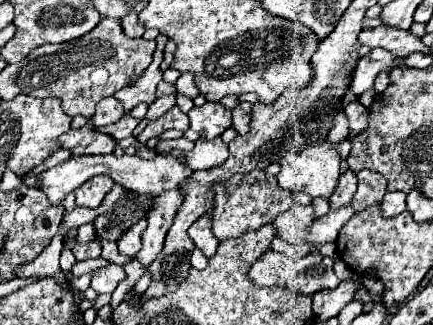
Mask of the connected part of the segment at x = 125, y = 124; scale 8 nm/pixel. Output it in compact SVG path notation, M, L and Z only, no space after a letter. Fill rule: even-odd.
M125 114L117 124L109 124L105 128L97 128L97 132L103 132L103 134L109 134L113 136L115 140L123 140L123 138L129 138L131 132L135 130L135 126L139 124L139 120L135 120L131 114Z

